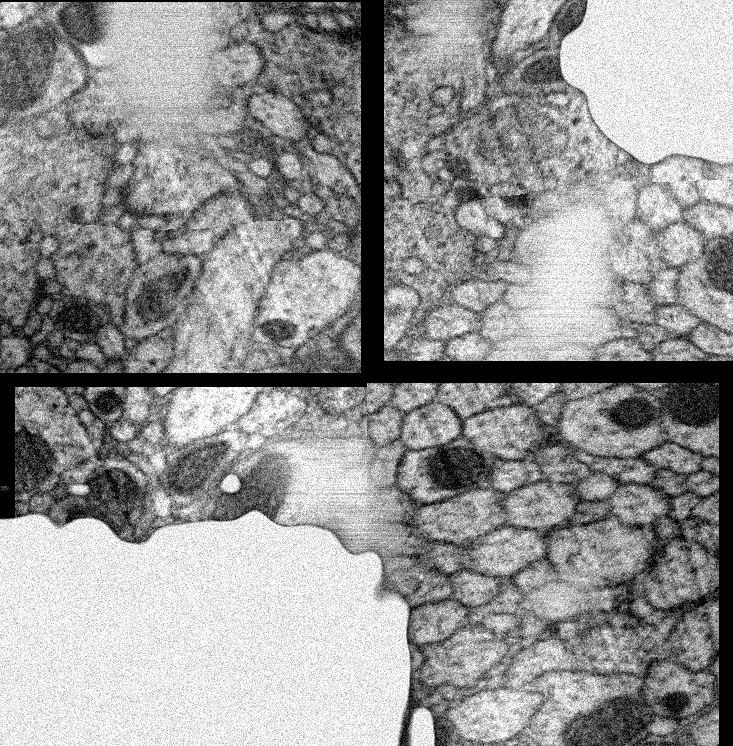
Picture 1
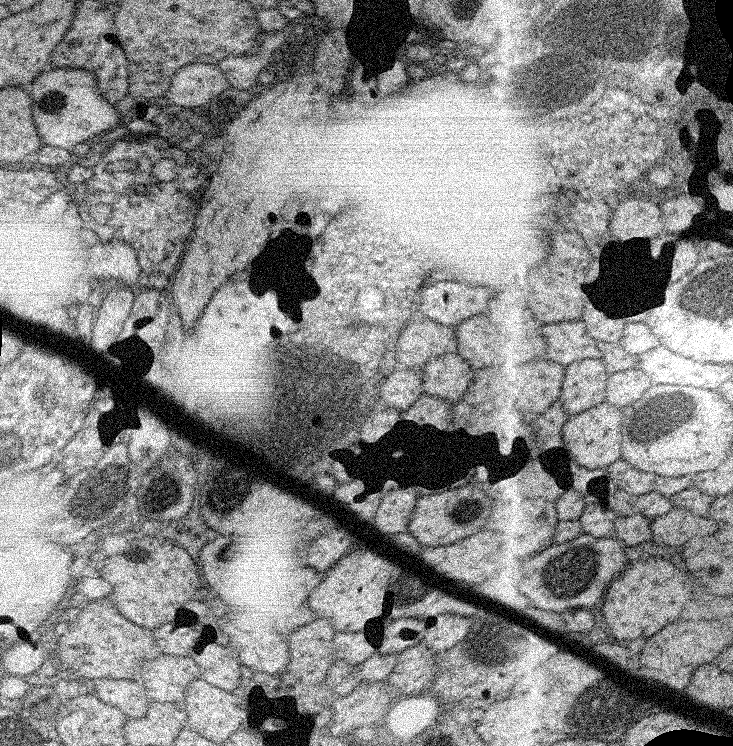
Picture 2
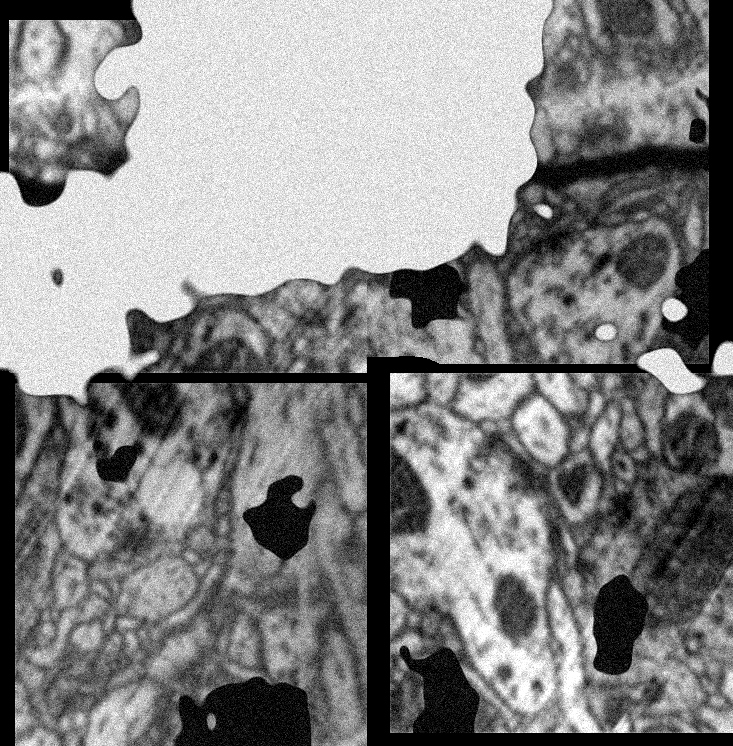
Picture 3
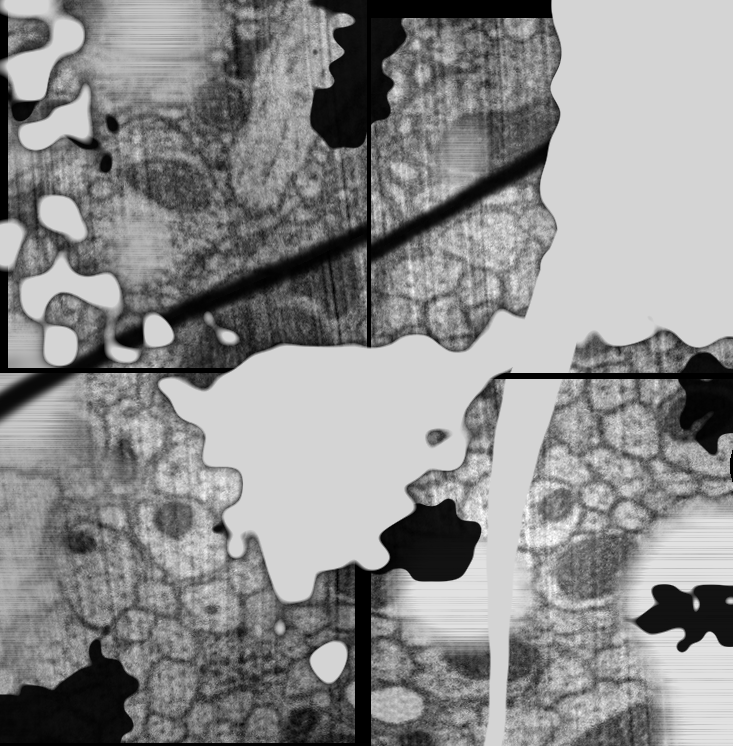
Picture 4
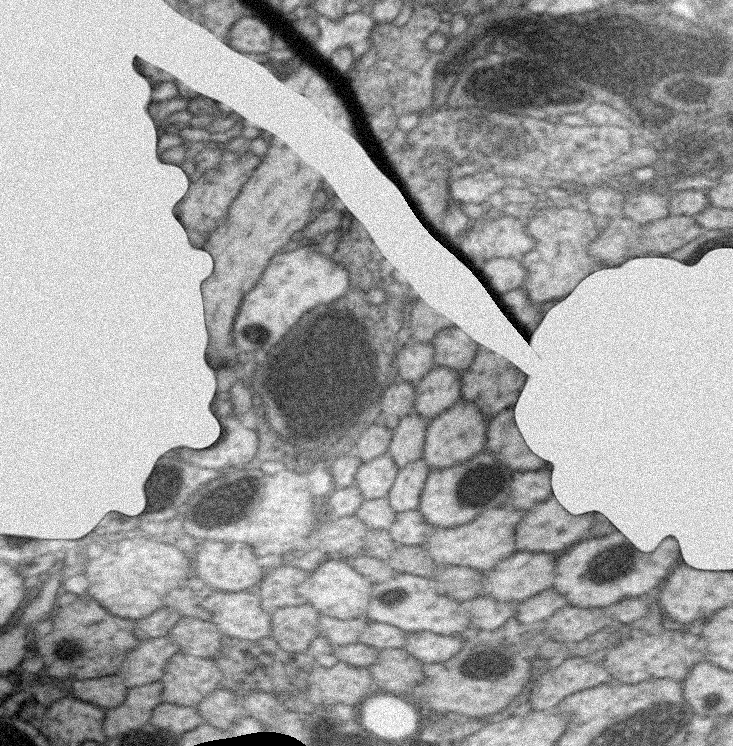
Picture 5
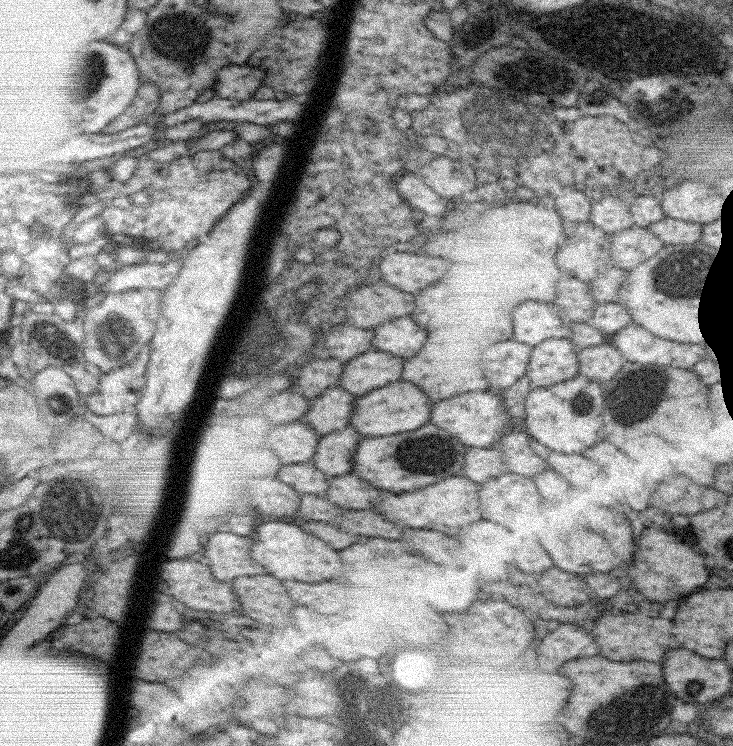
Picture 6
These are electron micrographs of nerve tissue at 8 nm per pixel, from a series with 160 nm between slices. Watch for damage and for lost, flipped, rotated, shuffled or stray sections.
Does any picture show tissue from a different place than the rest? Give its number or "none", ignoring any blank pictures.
3

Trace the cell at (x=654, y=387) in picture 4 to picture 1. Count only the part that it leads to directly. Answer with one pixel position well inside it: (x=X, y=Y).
(x=675, y=355)

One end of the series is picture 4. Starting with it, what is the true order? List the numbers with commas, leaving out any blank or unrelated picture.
4, 2, 5, 6, 1

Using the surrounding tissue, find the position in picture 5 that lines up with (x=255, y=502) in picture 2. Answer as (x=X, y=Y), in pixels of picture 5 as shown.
(x=254, y=517)

